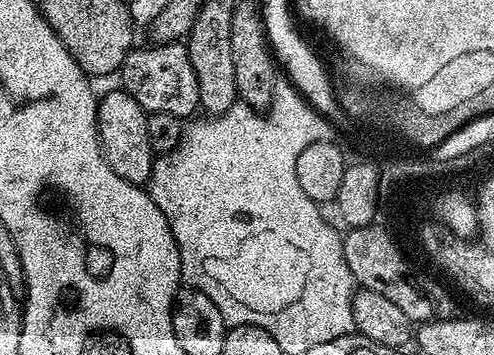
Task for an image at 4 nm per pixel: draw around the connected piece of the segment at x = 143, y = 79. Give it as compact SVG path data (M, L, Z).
M163 43L158 47L151 47L155 49L143 49L134 54L133 62L135 61L135 69L130 69L130 67L124 68L121 73L121 78L123 77L123 82L121 82L121 88L124 93L128 93L133 99L137 99L137 103L143 108L143 112L148 113L164 113L165 115L177 115L178 117L187 119L192 116L191 112L196 112L199 109L199 92L197 91L197 75L193 75L193 63L189 63L189 55L187 54L186 44L183 43Z

